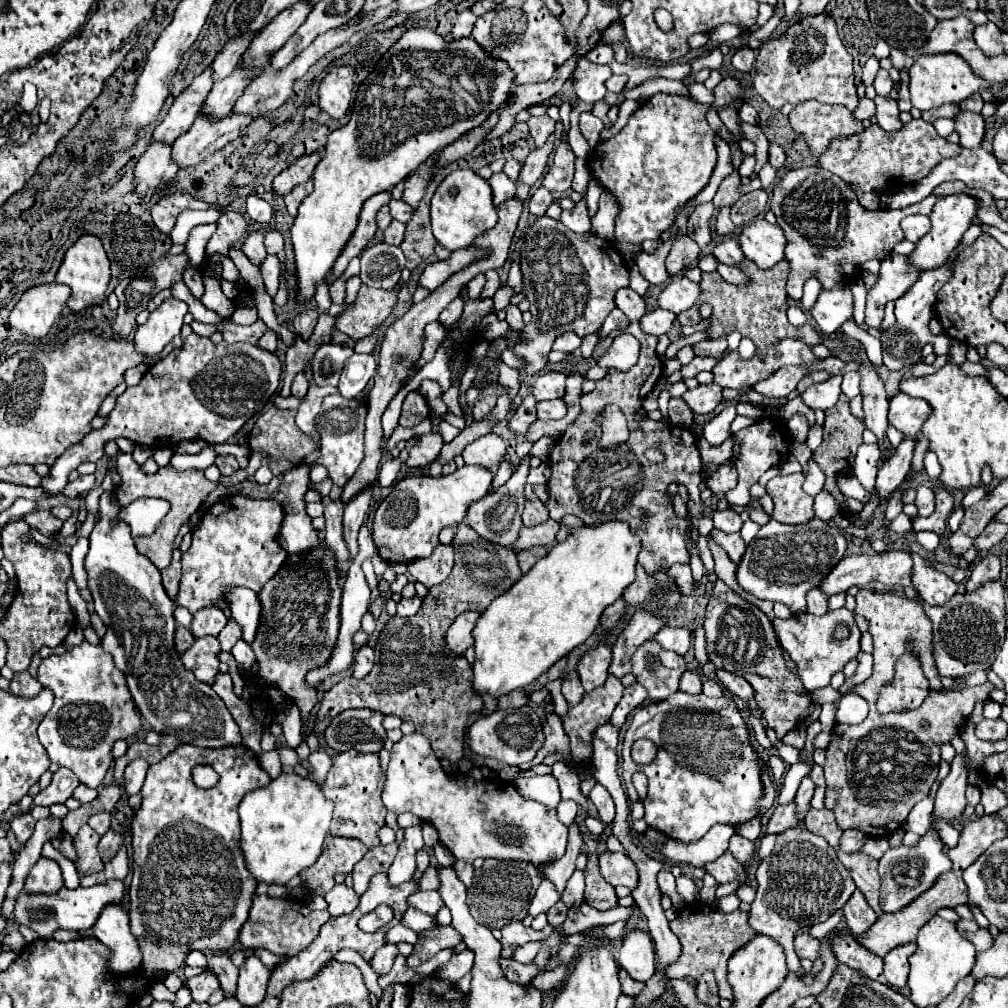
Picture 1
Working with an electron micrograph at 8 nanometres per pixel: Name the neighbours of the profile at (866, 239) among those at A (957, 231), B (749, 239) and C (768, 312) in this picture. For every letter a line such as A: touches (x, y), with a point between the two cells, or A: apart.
A: touches (933, 206)
B: touches (785, 238)
C: touches (786, 280)

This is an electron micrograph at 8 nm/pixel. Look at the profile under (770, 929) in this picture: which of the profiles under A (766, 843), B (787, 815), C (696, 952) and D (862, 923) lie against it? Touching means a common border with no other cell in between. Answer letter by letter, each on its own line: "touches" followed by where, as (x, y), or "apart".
A: touches (771, 850)
B: touches (787, 828)
C: touches (750, 925)
D: touches (849, 898)

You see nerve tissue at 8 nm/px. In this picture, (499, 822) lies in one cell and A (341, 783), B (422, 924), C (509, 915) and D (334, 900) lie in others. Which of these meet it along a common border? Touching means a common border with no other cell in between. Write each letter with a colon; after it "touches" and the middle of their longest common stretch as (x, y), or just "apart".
A: touches (381, 794)
B: apart
C: touches (515, 859)
D: apart

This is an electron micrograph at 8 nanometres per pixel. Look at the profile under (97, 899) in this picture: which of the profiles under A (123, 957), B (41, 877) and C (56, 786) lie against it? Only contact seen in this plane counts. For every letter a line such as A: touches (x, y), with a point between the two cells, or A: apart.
A: touches (102, 911)
B: touches (42, 894)
C: apart

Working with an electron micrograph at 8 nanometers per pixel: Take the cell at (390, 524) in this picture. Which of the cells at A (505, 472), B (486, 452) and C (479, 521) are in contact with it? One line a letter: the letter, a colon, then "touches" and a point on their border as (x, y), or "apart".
A: touches (491, 482)
B: touches (481, 465)
C: touches (474, 501)

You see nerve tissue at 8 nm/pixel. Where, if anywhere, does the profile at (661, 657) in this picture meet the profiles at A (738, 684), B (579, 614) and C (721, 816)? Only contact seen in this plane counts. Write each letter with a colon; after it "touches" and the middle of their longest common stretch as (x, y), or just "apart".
A: apart
B: apart
C: touches (666, 697)

